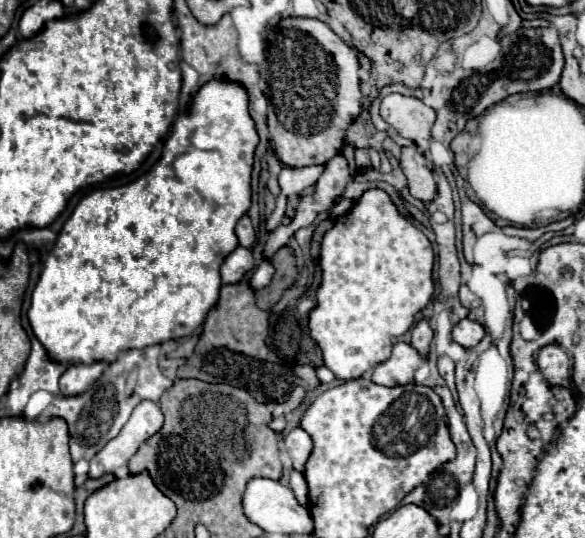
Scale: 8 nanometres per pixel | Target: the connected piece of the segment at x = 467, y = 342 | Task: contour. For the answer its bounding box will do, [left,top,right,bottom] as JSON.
[452,319,486,349]

